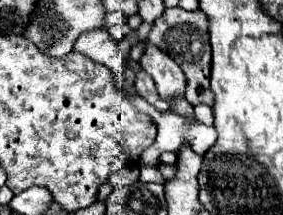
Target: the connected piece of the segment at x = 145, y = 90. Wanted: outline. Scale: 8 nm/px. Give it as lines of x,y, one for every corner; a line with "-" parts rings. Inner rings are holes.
139,66
137,70
137,76
135,76
135,90
145,98
149,100
157,110
169,110
169,104
163,102
155,90
155,82
151,80
151,76

